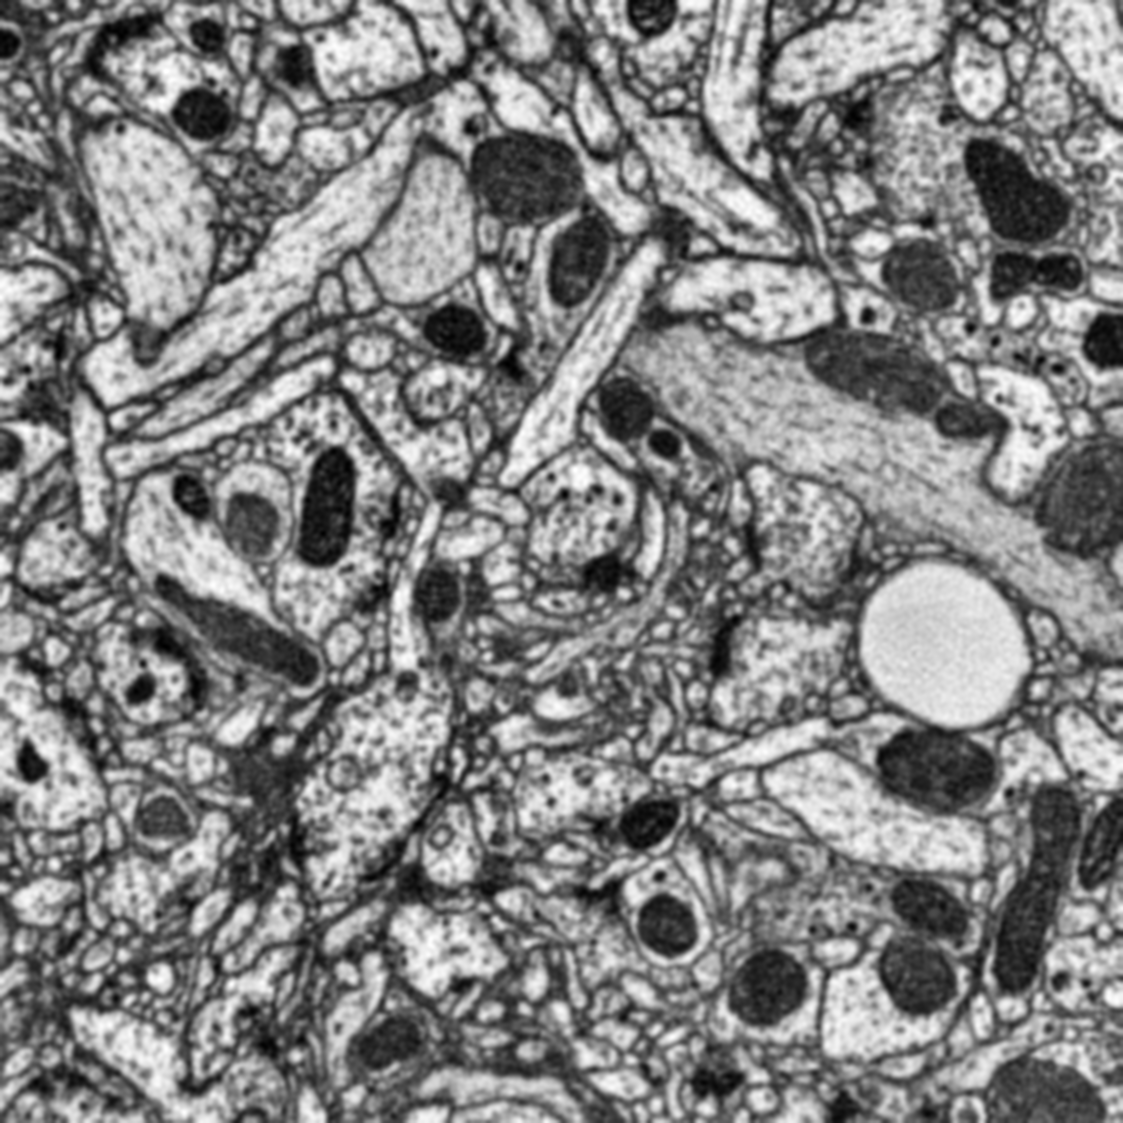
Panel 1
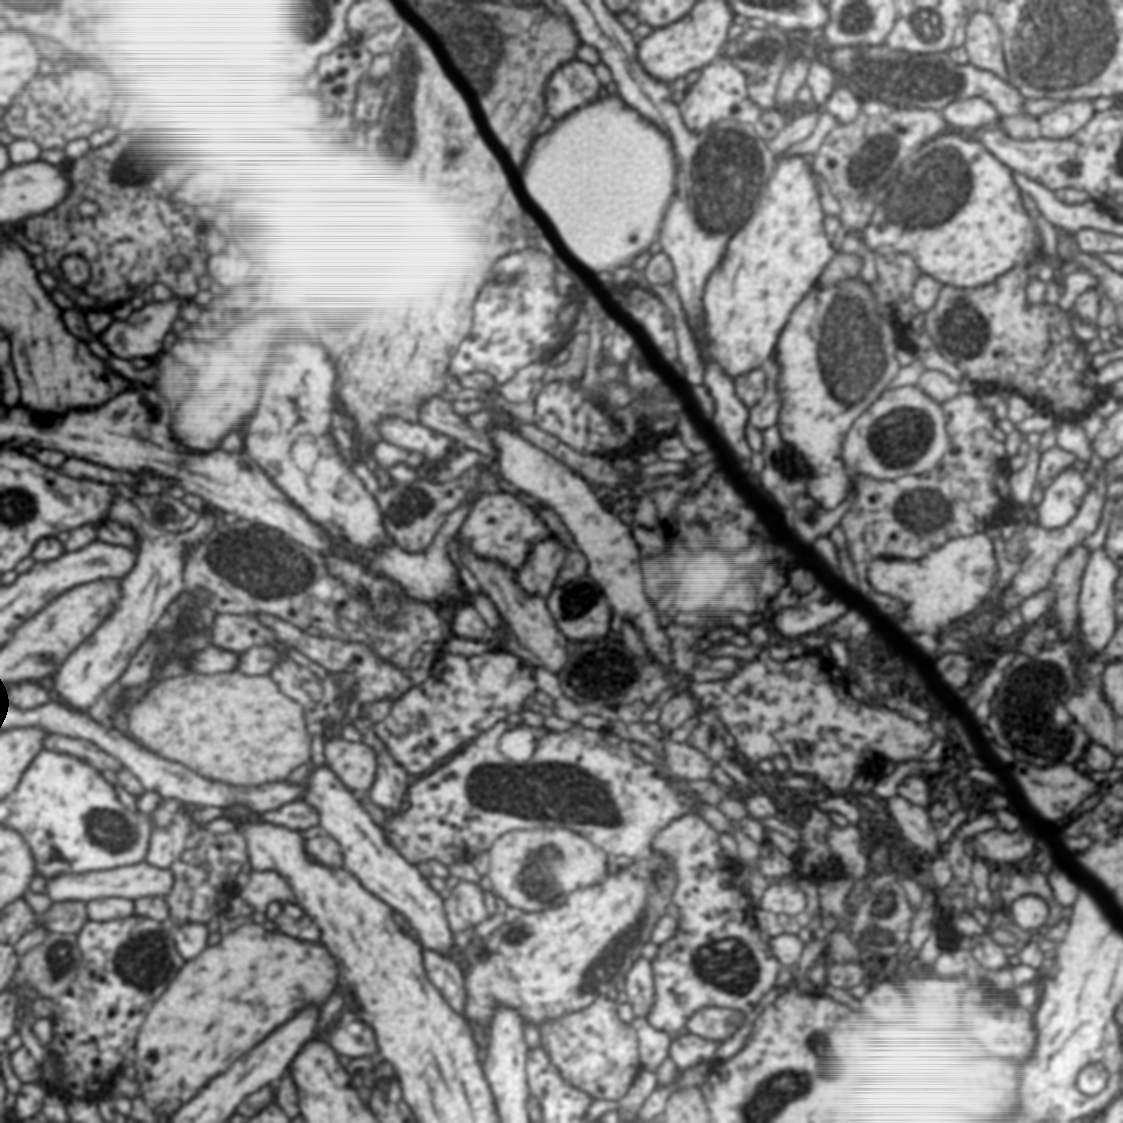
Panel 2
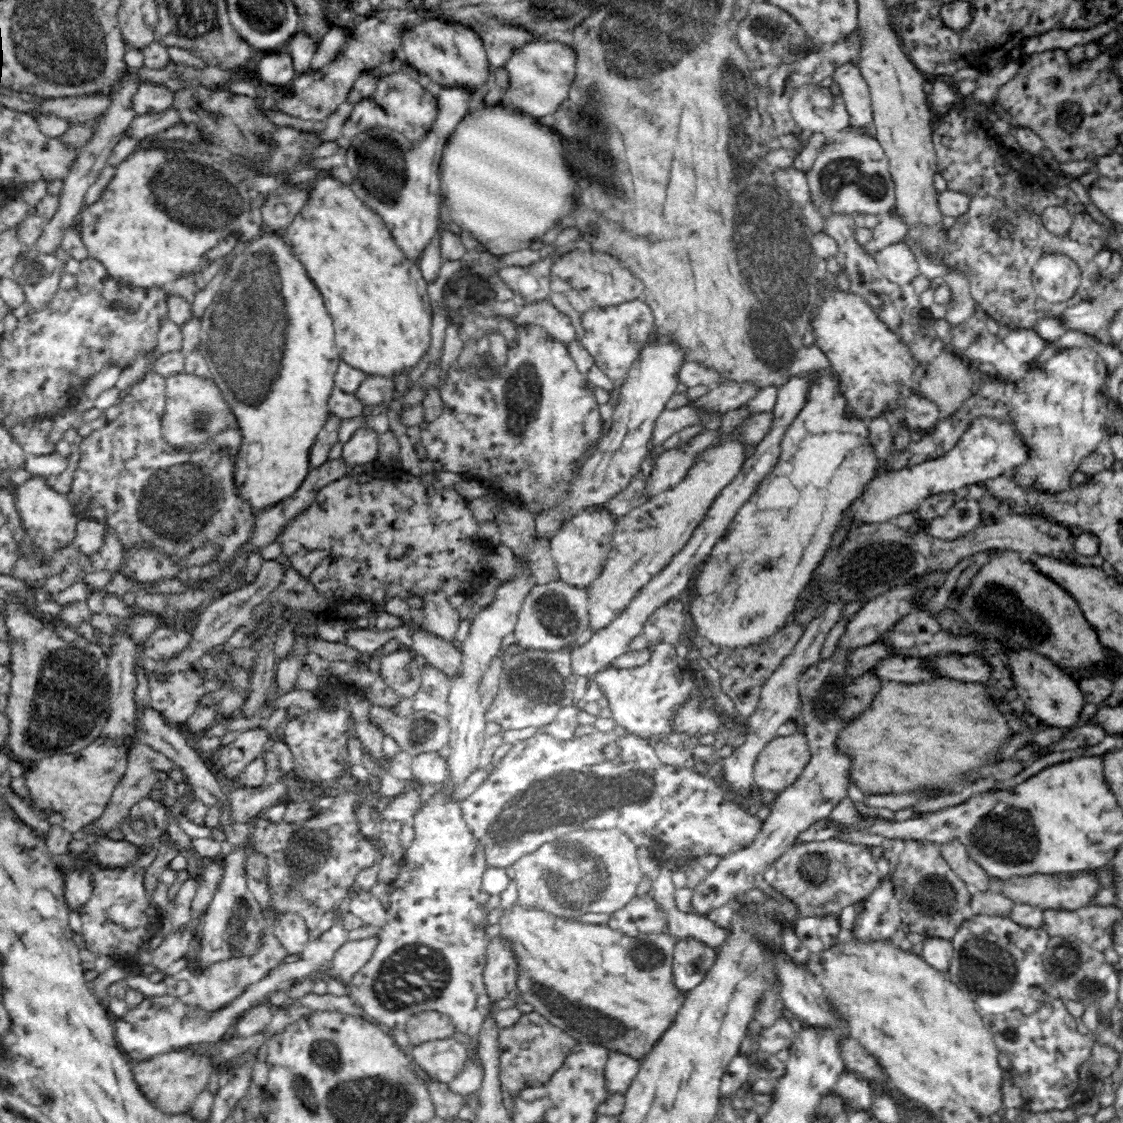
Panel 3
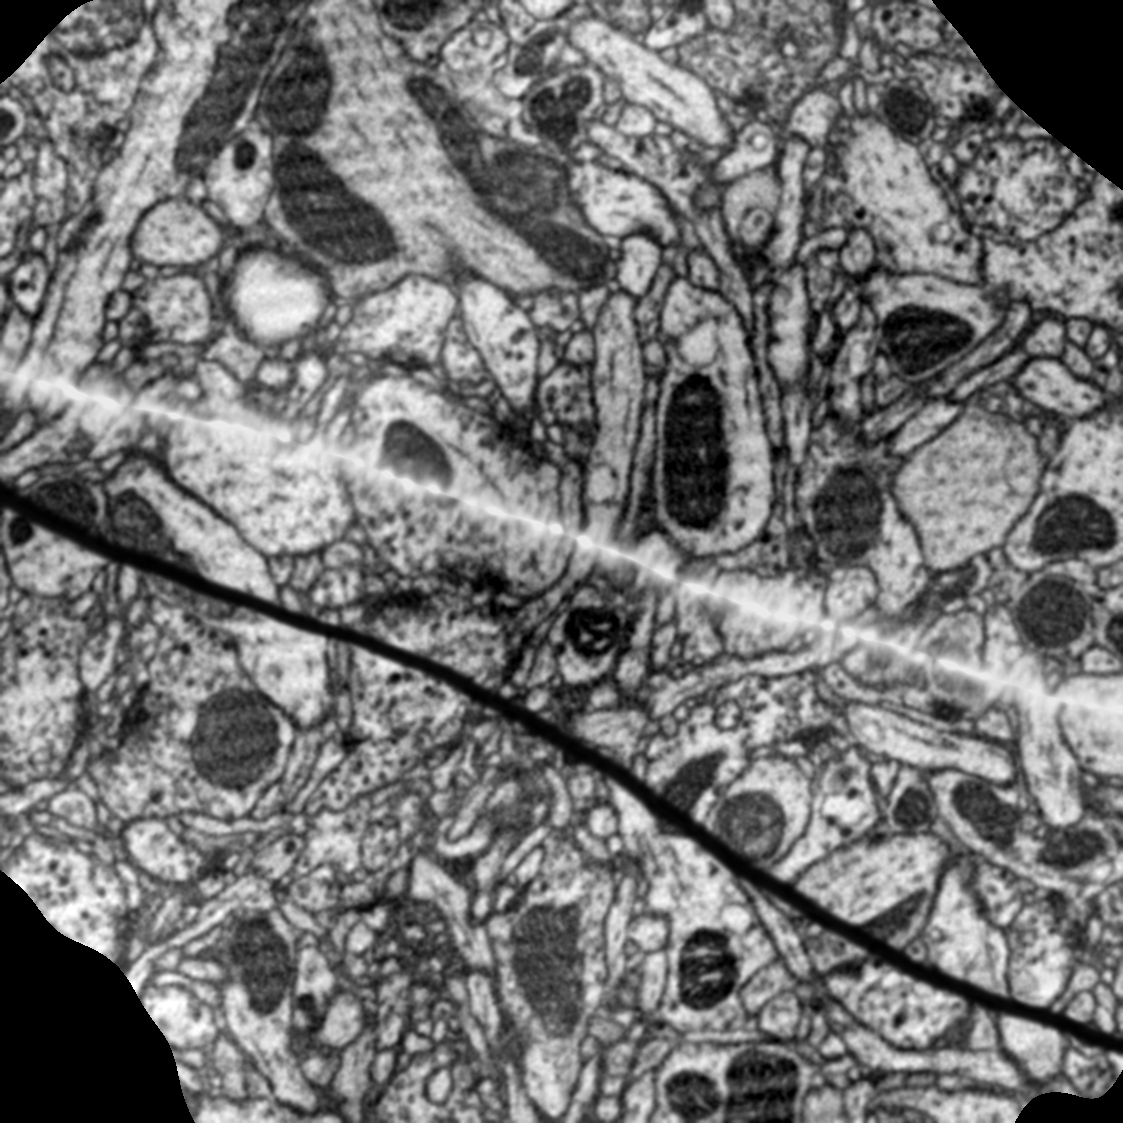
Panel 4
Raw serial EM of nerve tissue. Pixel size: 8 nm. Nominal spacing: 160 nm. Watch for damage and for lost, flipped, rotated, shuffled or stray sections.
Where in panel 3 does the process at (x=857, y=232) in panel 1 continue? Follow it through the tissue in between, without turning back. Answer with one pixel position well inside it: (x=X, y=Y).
(x=897, y=263)

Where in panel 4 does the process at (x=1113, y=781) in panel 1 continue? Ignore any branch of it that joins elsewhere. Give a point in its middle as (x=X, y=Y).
(x=173, y=232)

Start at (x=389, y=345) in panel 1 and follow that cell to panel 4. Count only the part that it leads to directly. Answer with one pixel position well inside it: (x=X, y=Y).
(x=850, y=592)

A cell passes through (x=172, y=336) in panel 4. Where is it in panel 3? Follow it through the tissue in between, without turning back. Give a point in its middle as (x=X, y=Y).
(x=399, y=101)

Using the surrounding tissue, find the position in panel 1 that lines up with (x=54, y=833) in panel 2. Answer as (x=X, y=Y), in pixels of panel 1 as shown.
(x=329, y=33)

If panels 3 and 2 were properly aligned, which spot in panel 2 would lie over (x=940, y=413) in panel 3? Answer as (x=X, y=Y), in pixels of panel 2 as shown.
(x=189, y=407)

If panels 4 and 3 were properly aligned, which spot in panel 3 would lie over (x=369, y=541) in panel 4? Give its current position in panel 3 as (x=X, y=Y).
(x=428, y=417)

